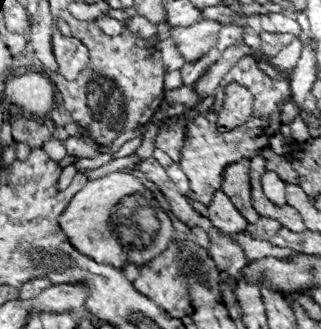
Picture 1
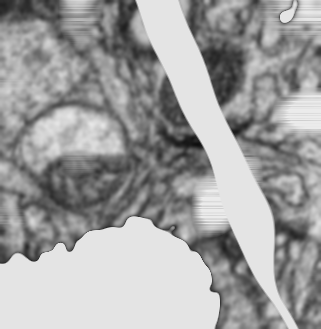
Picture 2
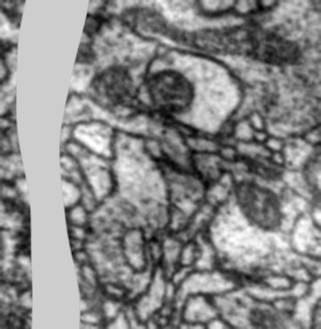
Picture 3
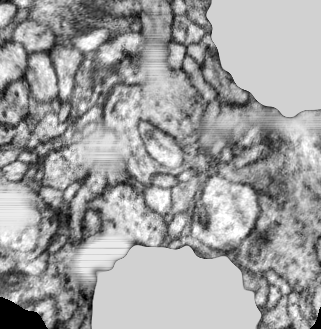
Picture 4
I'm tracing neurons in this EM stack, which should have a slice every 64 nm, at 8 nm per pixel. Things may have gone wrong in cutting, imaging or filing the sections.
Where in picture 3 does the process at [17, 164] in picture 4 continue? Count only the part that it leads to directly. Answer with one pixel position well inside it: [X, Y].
[27, 300]

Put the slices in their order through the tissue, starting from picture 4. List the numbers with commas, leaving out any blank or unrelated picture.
4, 3, 1, 2

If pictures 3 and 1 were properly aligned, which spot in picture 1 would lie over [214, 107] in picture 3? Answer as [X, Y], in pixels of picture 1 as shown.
[100, 197]

